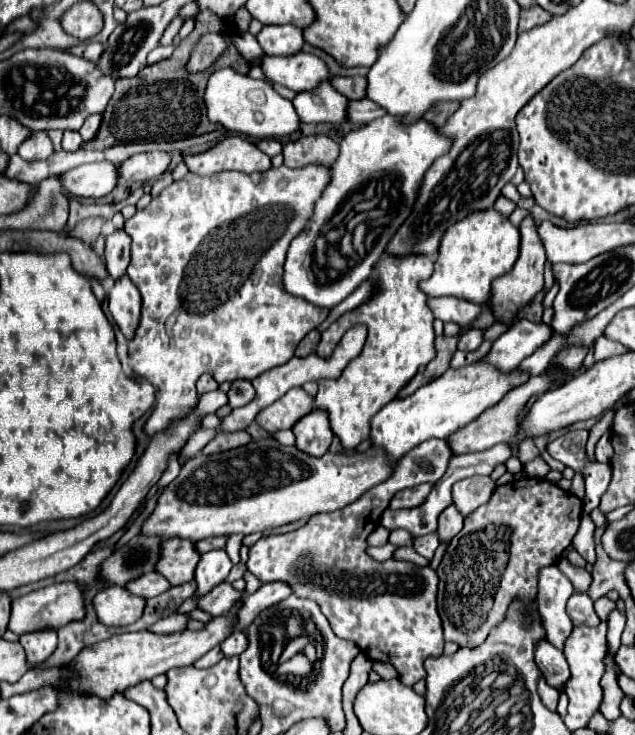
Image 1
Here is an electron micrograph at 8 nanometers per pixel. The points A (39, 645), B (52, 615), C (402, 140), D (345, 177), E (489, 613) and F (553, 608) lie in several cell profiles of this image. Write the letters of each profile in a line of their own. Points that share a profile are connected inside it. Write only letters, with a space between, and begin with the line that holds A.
A
B
C D
E
F

